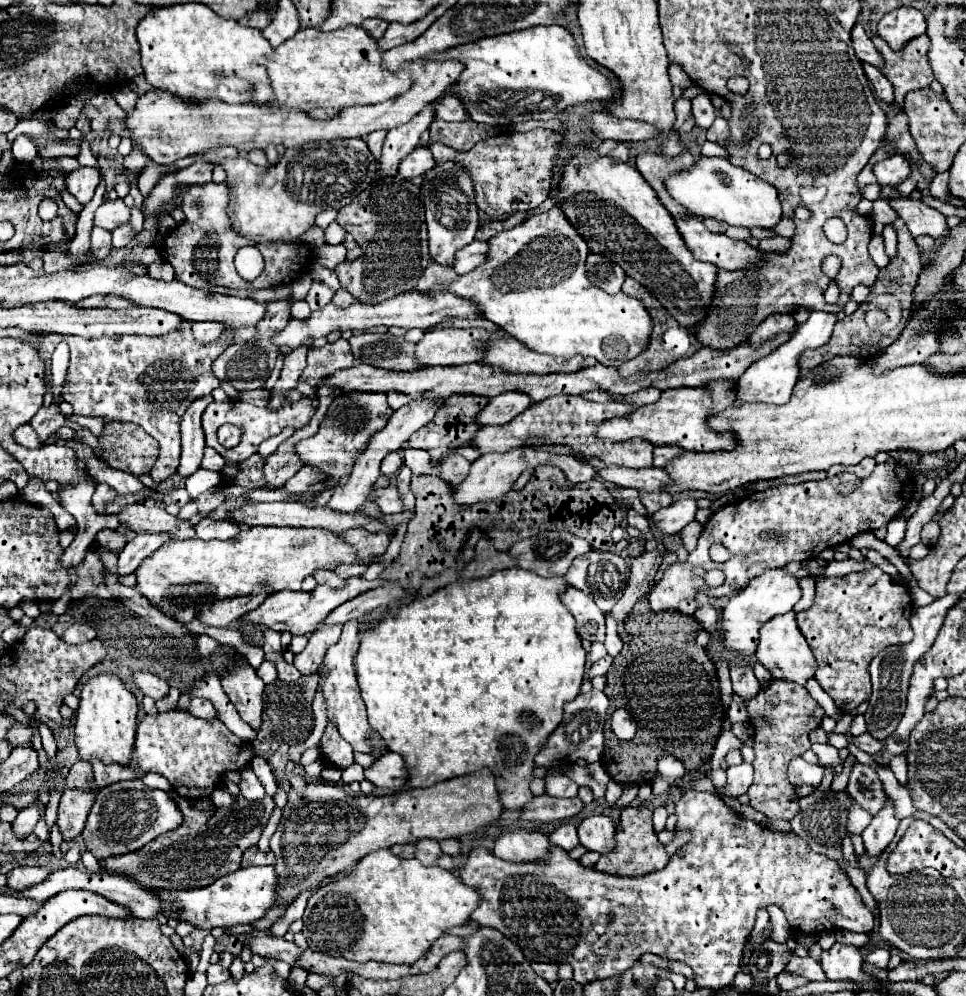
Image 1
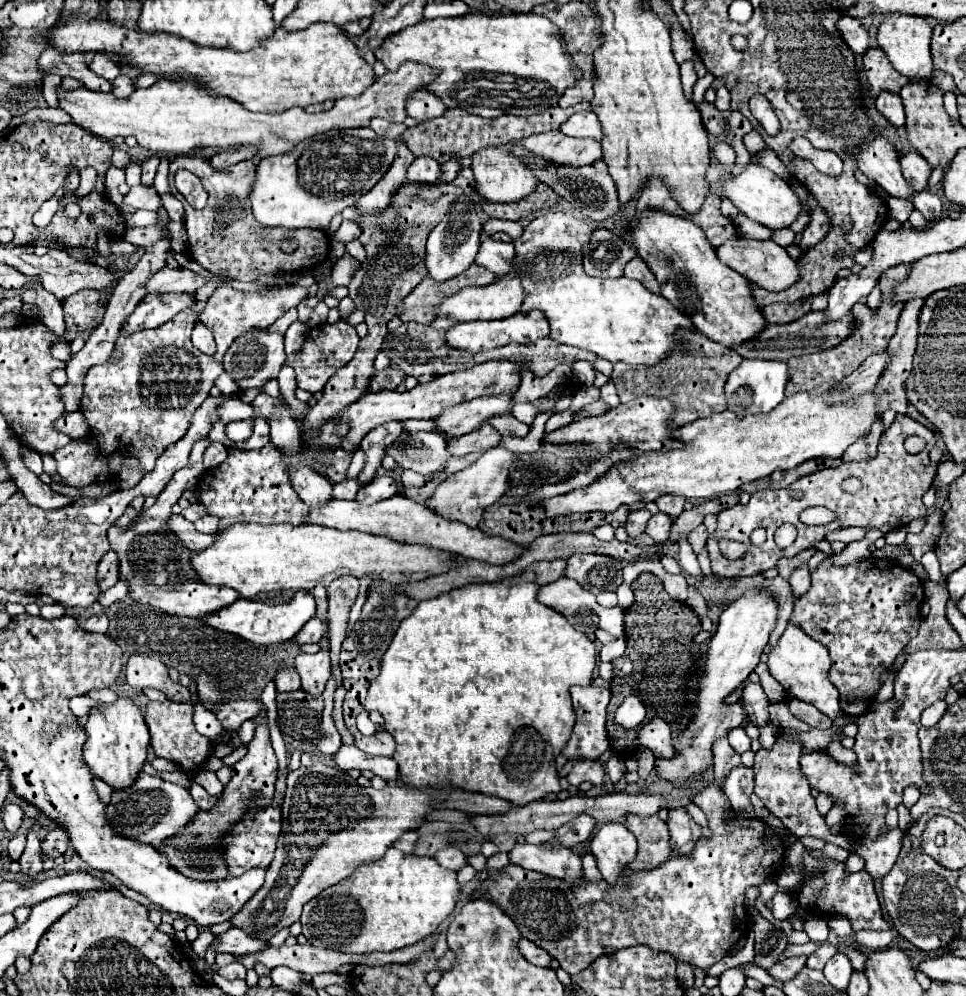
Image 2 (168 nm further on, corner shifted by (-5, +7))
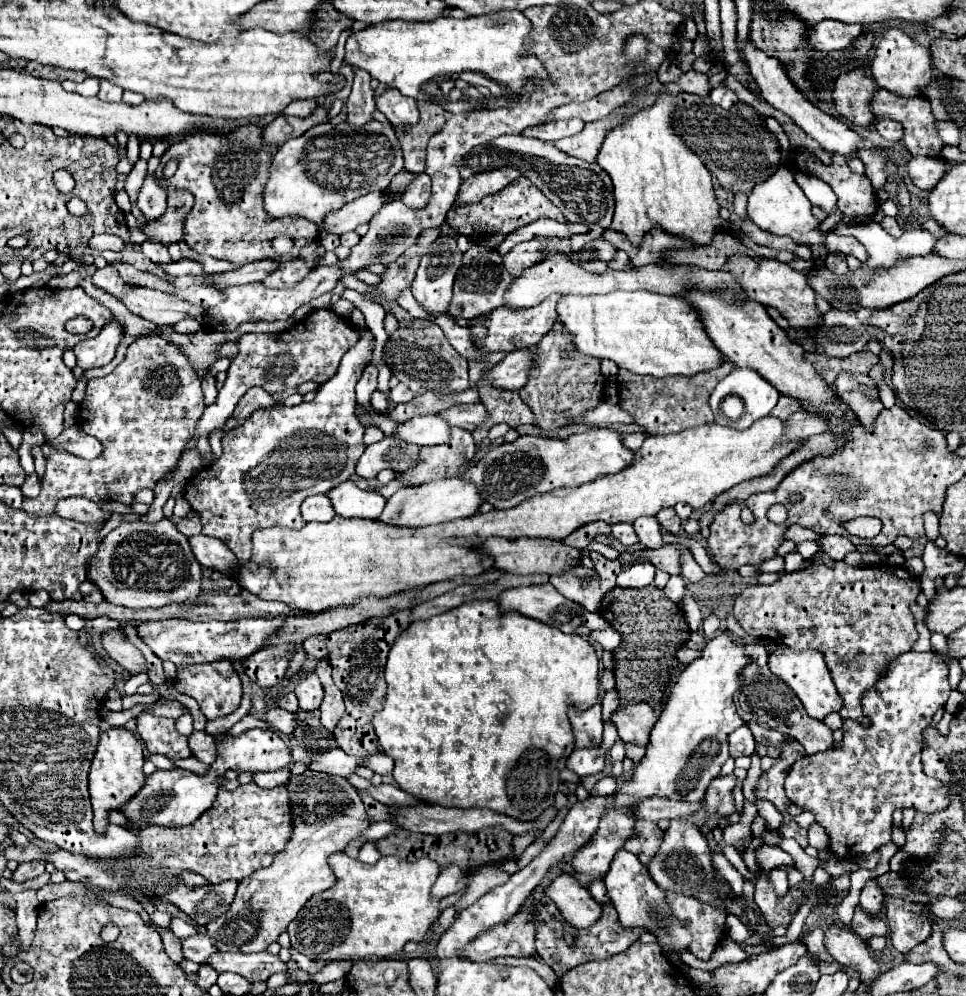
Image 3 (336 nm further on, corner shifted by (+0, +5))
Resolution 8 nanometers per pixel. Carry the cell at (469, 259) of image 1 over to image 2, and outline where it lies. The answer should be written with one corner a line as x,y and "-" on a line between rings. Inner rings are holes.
491,237
485,239
479,247
479,253
475,257
477,265
485,265
485,269
493,271
495,275
507,275
511,259
515,255
513,243
503,243
503,241
493,241

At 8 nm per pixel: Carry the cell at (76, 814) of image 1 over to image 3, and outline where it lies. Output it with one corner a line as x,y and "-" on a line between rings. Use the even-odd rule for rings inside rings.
32,861
32,863
20,863
18,869
12,873
12,881
16,883
24,883
26,879
34,879
38,875
44,873
46,863
44,861

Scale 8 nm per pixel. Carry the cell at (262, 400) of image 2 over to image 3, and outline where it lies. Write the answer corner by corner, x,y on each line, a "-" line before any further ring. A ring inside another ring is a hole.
364,329
360,341
344,355
338,373
320,387
312,403
300,403
296,407
282,405
256,411
242,427
228,431
222,437
222,457
214,465
196,471
192,479
188,479
184,493
184,499
190,503
190,507
202,517
204,535
220,539
240,561
248,561
252,555
251,541
254,531
274,525
302,529
306,525
300,515
302,499
306,499
308,495
328,493
332,487
336,487
336,483
344,483
354,475
354,463
366,449
362,441
366,429
354,413
354,387
364,373
364,367
370,365
372,351
374,335

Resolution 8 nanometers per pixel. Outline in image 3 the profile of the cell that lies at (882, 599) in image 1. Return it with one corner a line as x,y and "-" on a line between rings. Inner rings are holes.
836,561
836,565
830,569
826,567
824,563
820,565
810,565
808,569
804,571
798,571
798,573
788,573
788,575
782,575
776,583
772,585
754,585
754,587
746,587
740,597
736,597
736,603
734,603
734,617
736,621
742,625
742,629
750,635
750,637
756,637
756,639
770,639
770,641
776,641
776,643
782,643
782,645
788,645
792,649
818,649
822,655
824,655
824,661
826,661
826,667
834,679
834,685
840,693
840,697
844,699
844,707
840,709
840,717
842,719
862,719
862,705
860,705
860,699
864,695
864,691
868,687
872,687
880,675
884,673
884,669
888,667
888,663
892,659
896,659
898,655
906,653
912,649
912,645
916,643
918,639
918,631
914,627
914,615
910,611
910,601
914,601
920,593
920,579
918,577
900,577
898,575
898,567
892,567
892,565
872,565
872,567
852,567
852,565
846,565
844,561

